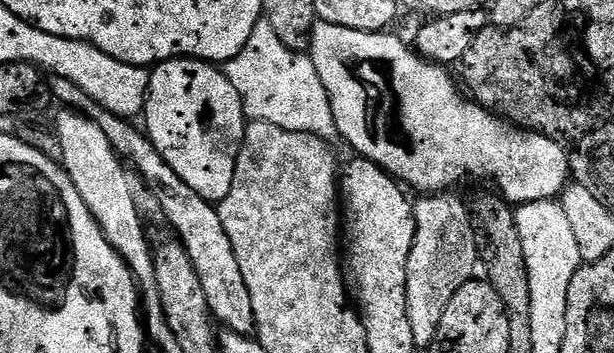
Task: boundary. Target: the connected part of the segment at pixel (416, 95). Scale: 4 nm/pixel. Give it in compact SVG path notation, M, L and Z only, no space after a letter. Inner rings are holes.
M317 23L311 28L311 44L309 46L309 56L313 67L317 67L317 75L321 75L321 83L331 100L333 115L335 116L335 131L341 138L344 137L353 148L356 149L358 156L364 161L371 161L379 165L386 173L391 174L396 181L404 186L412 185L423 195L434 195L436 193L446 193L454 190L454 185L462 183L466 177L484 177L487 181L492 181L496 185L498 192L504 201L512 206L518 207L528 205L534 201L550 201L558 198L562 194L569 181L569 153L560 142L551 141L540 133L529 133L526 129L518 128L506 121L502 117L496 117L493 113L488 113L486 109L476 105L474 100L466 99L459 94L460 86L451 82L451 77L446 68L442 65L432 65L423 60L410 44L407 45L399 37L394 37L394 32L384 31L382 33L366 33L365 31L353 31L349 27L340 25L328 25Z

